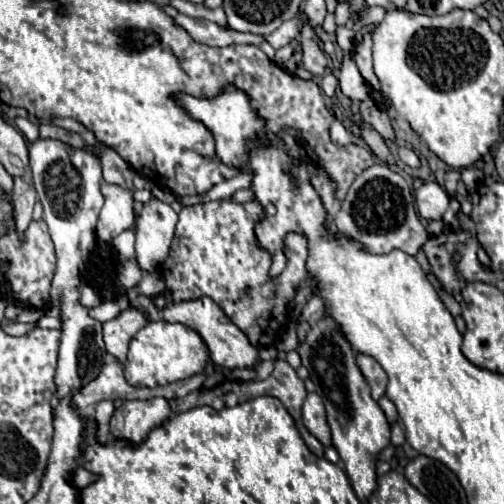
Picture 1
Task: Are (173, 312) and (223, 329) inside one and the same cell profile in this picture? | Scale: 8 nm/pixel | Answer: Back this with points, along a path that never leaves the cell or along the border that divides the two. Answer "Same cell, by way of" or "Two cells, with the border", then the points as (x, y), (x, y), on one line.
Same cell, by way of (199, 321)

